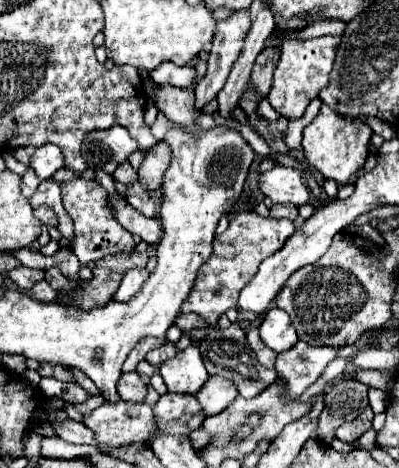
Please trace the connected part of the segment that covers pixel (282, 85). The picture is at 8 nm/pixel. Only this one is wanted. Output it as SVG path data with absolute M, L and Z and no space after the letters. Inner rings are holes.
M322 36L312 40L290 40L280 44L280 60L276 64L272 88L268 94L268 102L274 110L298 110L304 112L310 98L316 98L322 88L330 82L330 72L336 60L336 50L340 44L340 36Z

